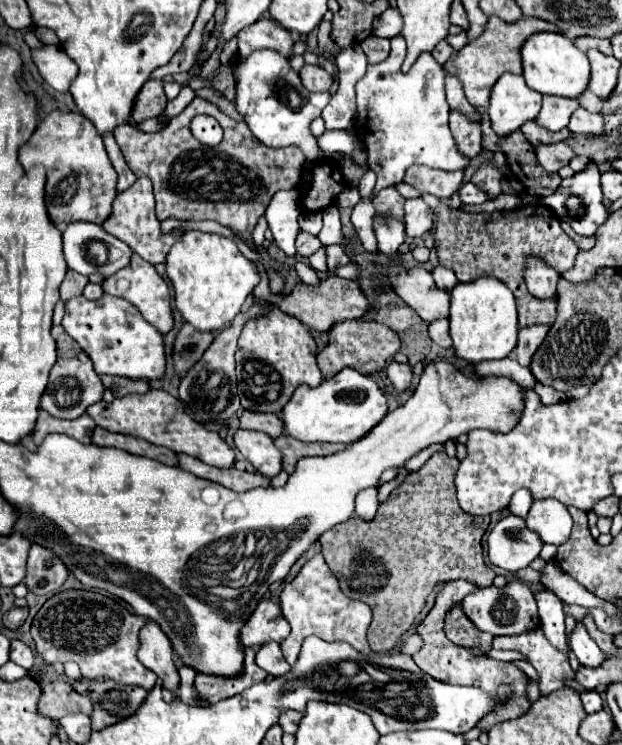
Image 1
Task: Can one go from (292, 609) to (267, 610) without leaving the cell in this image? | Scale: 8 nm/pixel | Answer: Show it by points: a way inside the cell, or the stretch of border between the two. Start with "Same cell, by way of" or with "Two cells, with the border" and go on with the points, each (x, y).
Two cells, with the border (279, 602), (282, 614), (291, 626), (290, 635), (280, 643)

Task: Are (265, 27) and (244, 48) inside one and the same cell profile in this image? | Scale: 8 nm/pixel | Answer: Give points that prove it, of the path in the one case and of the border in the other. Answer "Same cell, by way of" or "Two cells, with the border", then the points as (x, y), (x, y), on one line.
Same cell, by way of (241, 43)

